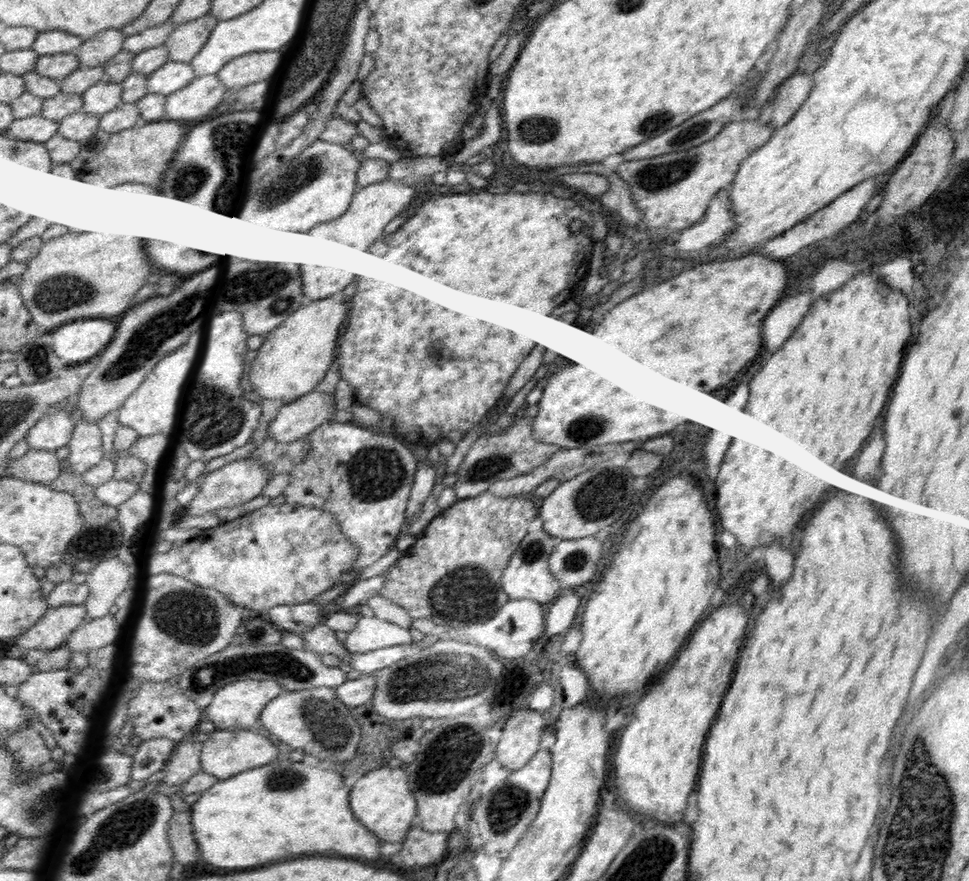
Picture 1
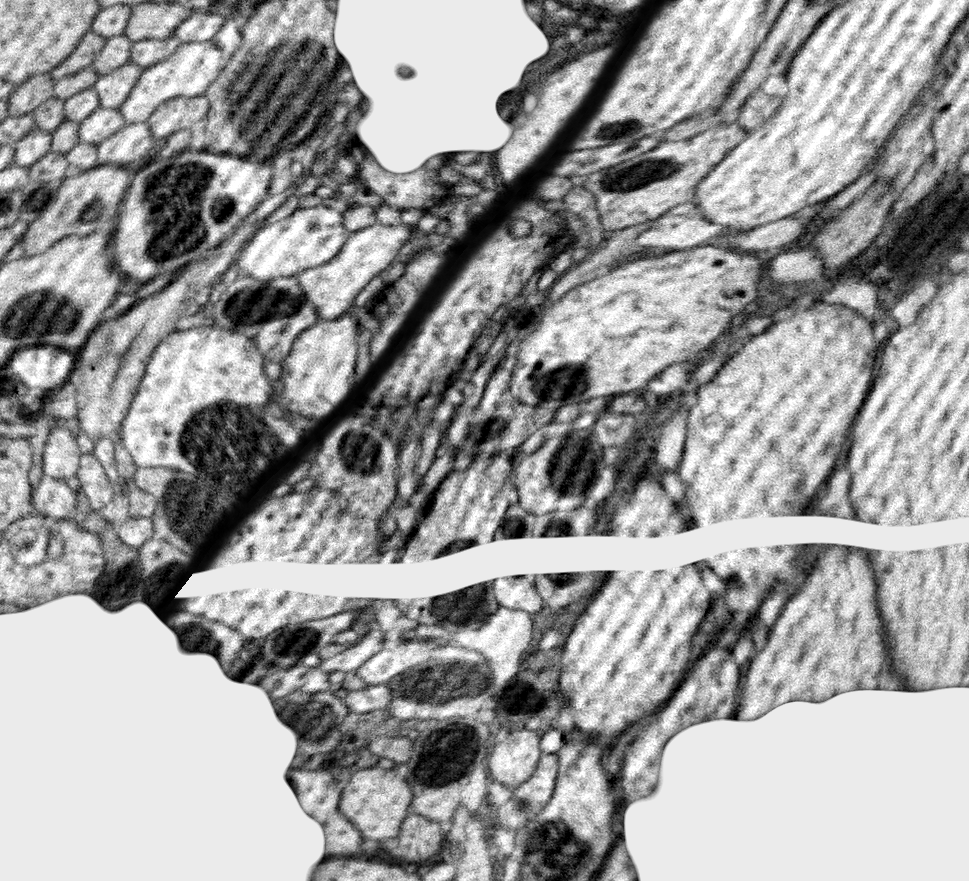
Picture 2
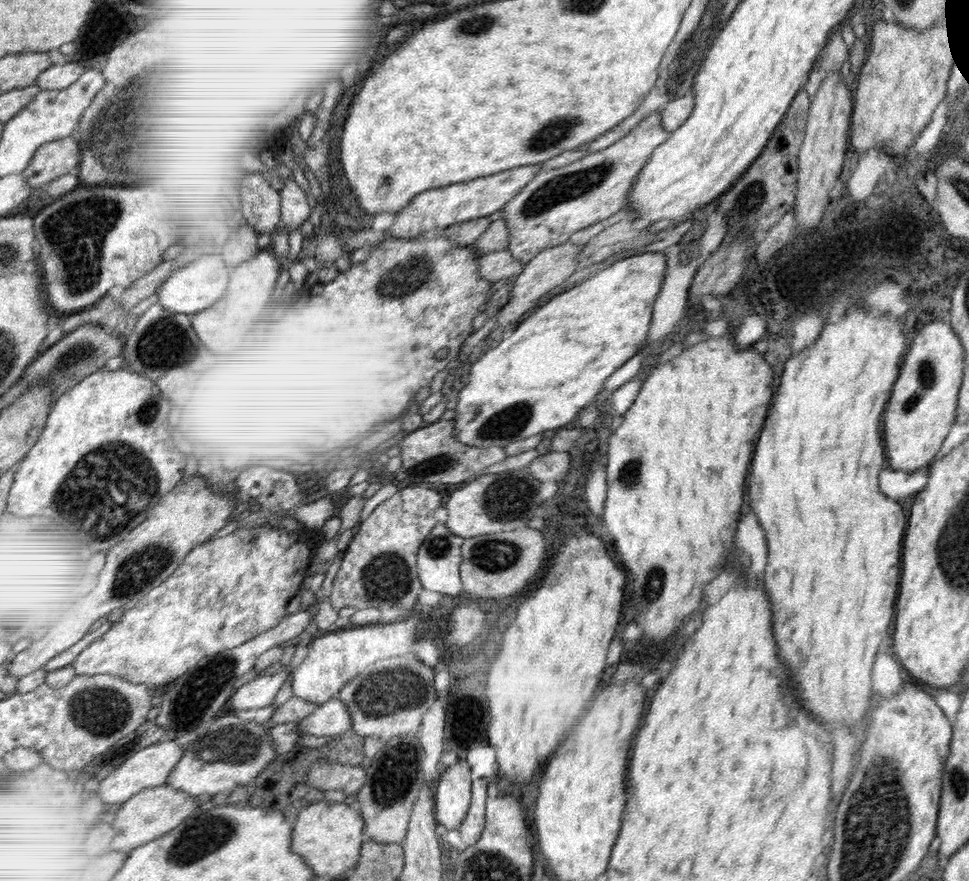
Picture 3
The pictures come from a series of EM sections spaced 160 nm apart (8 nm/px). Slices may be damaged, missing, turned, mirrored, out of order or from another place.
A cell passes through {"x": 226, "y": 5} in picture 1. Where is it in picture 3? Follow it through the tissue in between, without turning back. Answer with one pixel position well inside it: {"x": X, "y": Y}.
{"x": 7, "y": 106}

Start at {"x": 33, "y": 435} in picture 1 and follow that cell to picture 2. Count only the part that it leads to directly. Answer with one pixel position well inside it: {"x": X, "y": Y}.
{"x": 63, "y": 454}

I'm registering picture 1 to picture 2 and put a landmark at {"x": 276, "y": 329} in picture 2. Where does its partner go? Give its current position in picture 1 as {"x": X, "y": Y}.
{"x": 279, "y": 301}

